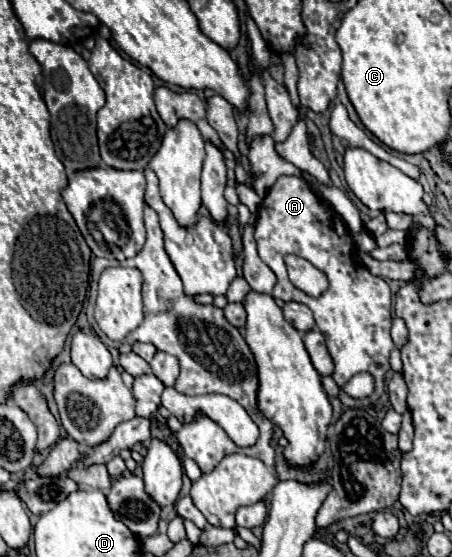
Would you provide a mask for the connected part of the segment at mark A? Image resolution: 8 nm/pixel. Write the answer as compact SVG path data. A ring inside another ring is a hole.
M280 176L276 184L268 190L258 214L254 238L258 244L258 256L272 268L278 278L272 296L284 302L302 302L314 312L316 326L324 334L326 348L334 360L332 378L338 388L342 388L358 372L370 372L374 376L376 390L370 398L354 400L340 390L340 402L346 408L370 406L384 392L384 374L386 370L390 370L388 356L394 348L390 335L392 300L388 284L354 262L354 244L350 234L346 232L346 226L342 224L338 214L328 204L324 204L300 178ZM286 254L306 258L328 276L330 286L320 298L310 298L302 290L294 288L286 274Z

